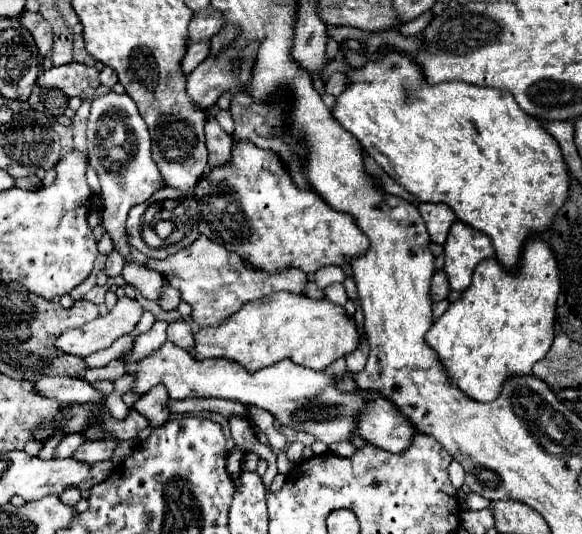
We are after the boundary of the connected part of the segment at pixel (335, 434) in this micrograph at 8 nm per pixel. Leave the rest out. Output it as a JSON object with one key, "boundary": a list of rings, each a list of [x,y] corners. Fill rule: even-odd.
{"boundary":[[[166,342],[162,348],[158,348],[154,354],[144,356],[138,362],[128,360],[126,352],[120,360],[124,362],[126,374],[134,376],[136,382],[132,386],[134,394],[146,394],[152,386],[162,384],[168,388],[170,398],[184,400],[184,398],[226,398],[226,400],[240,400],[250,406],[258,406],[262,410],[268,410],[278,422],[294,424],[298,430],[306,430],[314,434],[320,442],[332,444],[340,440],[350,440],[354,434],[354,424],[358,418],[358,412],[366,406],[364,394],[378,394],[376,390],[358,390],[352,394],[344,394],[336,388],[332,382],[330,372],[314,372],[302,366],[296,366],[290,360],[278,362],[276,366],[268,366],[264,370],[258,370],[256,374],[248,374],[238,362],[216,358],[216,360],[196,360],[190,356],[188,350],[176,346],[174,342]],[[320,408],[326,414],[322,420],[314,416],[296,416],[302,410]]]}

